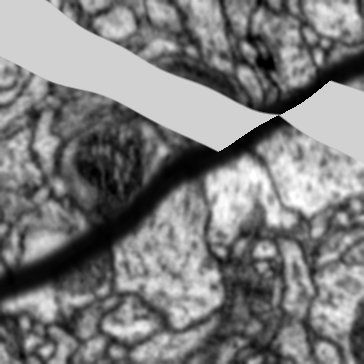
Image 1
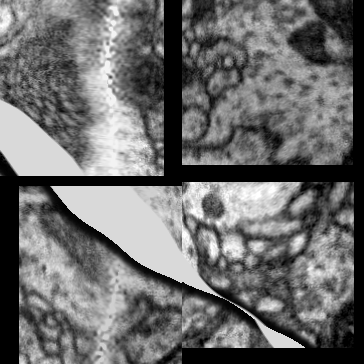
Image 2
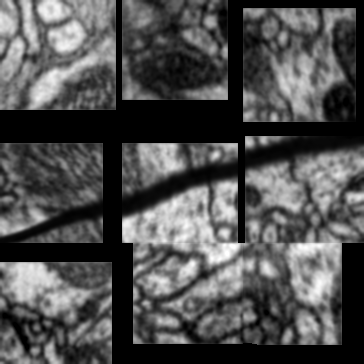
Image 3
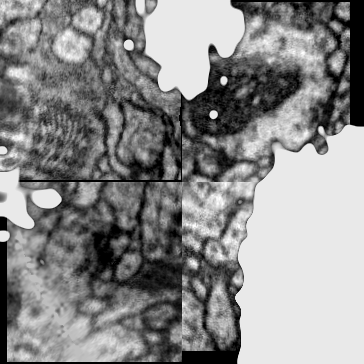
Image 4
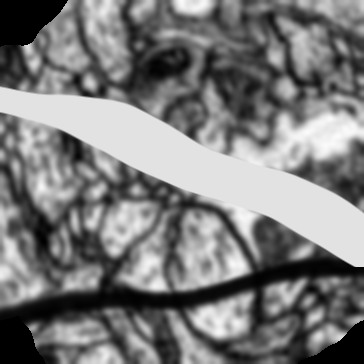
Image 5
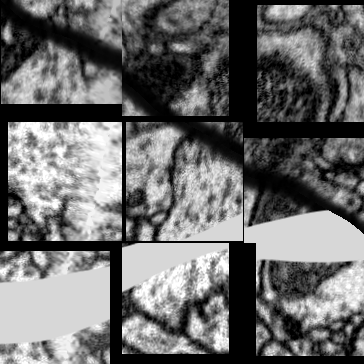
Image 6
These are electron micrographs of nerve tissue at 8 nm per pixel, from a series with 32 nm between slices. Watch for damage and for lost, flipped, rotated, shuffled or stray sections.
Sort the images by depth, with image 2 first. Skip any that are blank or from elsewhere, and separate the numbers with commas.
2, 3, 6, 4, 1, 5

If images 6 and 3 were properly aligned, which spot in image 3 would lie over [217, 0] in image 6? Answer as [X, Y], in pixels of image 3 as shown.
[105, 14]

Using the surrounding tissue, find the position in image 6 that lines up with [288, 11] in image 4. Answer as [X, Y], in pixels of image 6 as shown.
[316, 176]

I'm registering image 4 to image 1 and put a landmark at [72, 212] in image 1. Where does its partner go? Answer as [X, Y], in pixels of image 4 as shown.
[263, 6]

